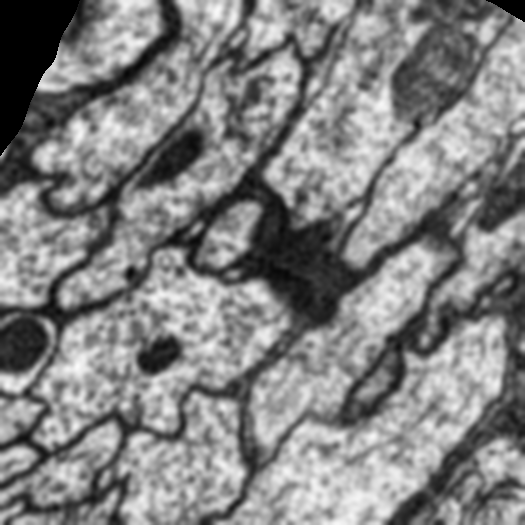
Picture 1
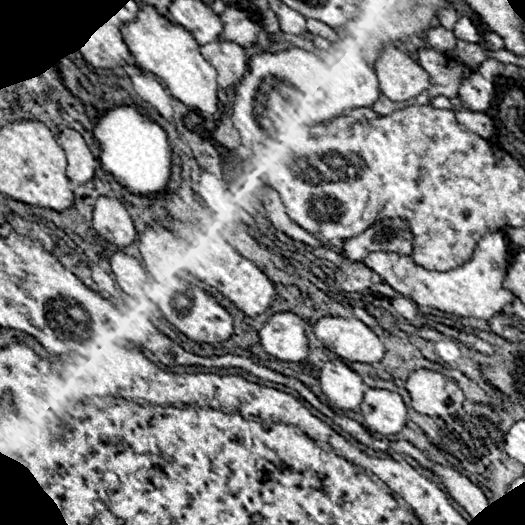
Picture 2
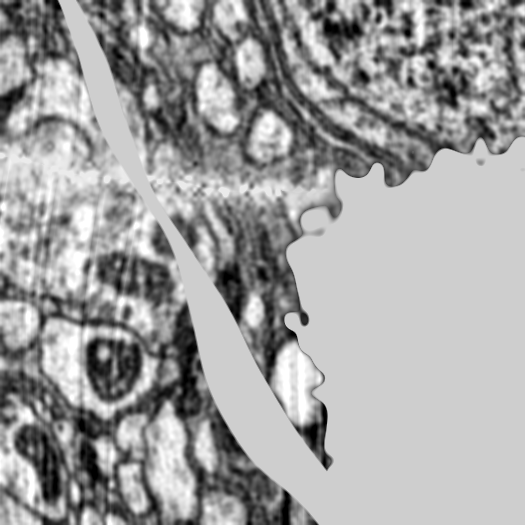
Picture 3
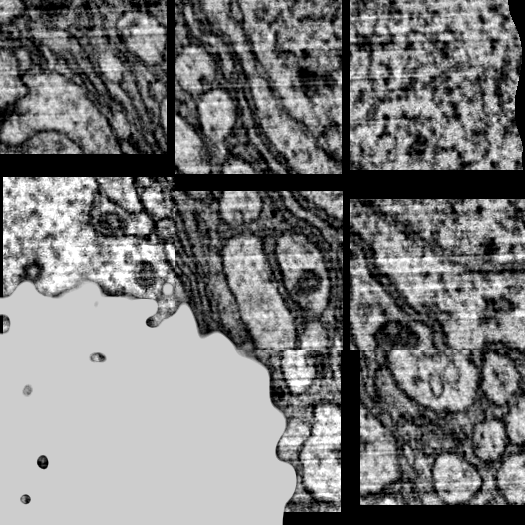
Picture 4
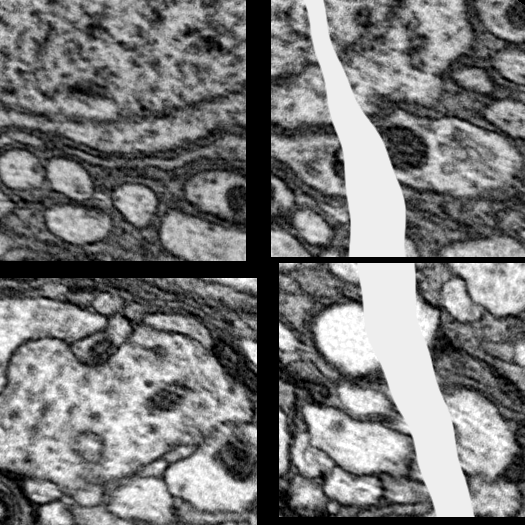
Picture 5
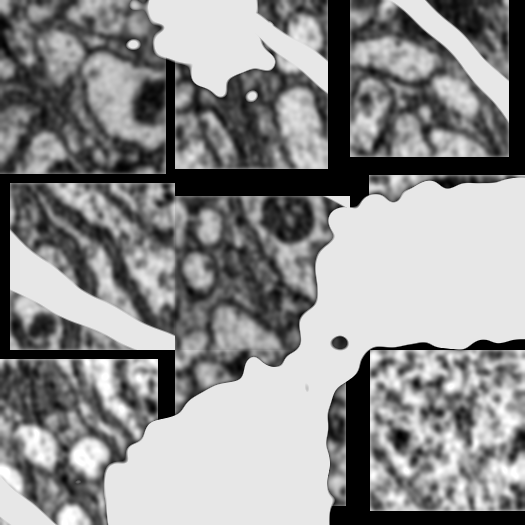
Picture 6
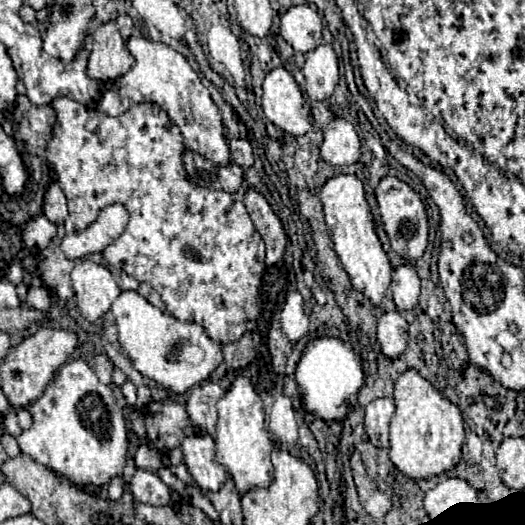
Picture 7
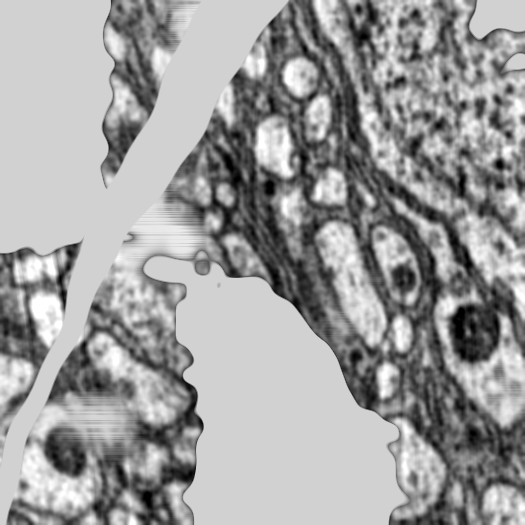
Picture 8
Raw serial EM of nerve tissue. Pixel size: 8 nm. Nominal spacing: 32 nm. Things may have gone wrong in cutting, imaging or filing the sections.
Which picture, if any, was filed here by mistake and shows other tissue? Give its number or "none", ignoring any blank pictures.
1

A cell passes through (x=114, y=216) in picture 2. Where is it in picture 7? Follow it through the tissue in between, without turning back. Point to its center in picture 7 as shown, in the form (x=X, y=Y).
(x=393, y=333)

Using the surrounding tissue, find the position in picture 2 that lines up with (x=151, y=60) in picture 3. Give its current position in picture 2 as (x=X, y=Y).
(x=426, y=336)

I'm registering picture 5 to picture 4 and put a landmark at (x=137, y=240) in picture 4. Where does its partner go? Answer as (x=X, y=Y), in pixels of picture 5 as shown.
(x=129, y=341)

